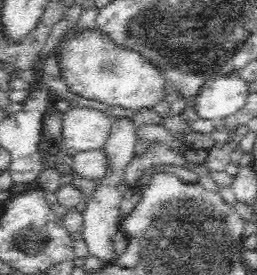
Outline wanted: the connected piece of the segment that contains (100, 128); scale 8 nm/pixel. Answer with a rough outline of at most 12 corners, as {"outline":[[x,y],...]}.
{"outline":[[97,109],[62,112],[61,145],[103,150],[113,118]]}

